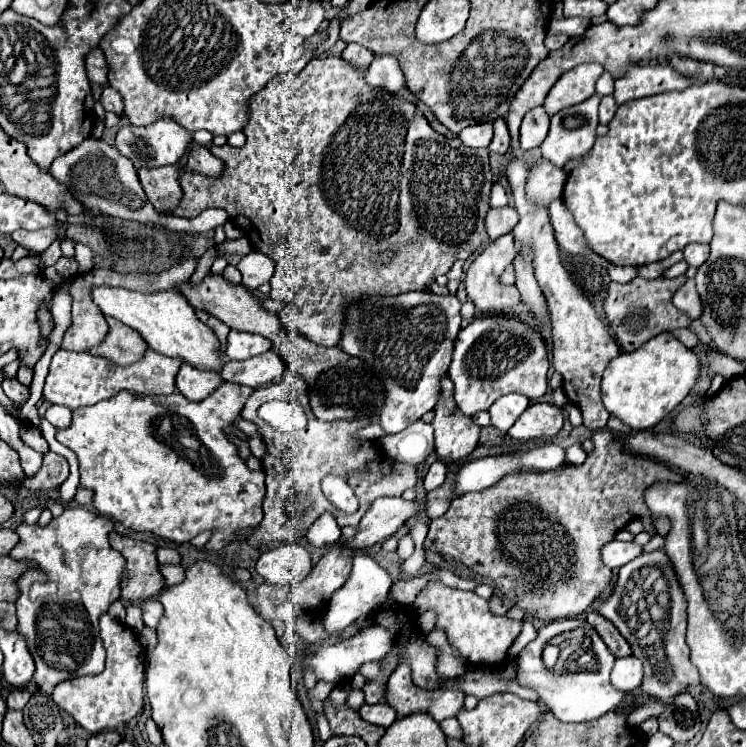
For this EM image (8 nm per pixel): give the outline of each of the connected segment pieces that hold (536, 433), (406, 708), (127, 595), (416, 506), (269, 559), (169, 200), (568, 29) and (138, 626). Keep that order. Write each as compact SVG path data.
M536 402L522 412L522 418L508 430L508 436L520 442L534 438L552 438L562 428L562 408L546 402Z
M398 654L398 666L388 678L388 704L396 710L398 718L414 712L426 712L436 722L452 718L464 706L464 692L456 690L420 690L412 684L408 656Z
M116 532L110 536L110 544L126 558L128 580L122 582L120 600L124 604L142 604L148 598L156 598L164 590L164 578L156 560L156 546Z
M376 498L376 502L360 520L356 538L352 538L346 544L358 552L376 542L382 542L390 538L410 518L416 518L424 508L426 502L420 504L418 500L408 502L404 498Z
M278 544L266 550L258 562L256 572L272 586L290 586L302 582L312 570L310 554L300 544Z
M172 164L154 170L138 170L140 184L158 212L168 214L178 208L178 202L182 200L182 186L178 182L178 174L182 168L182 164Z
M560 18L560 20L550 20L548 24L548 32L550 34L568 34L568 36L582 36L586 32L586 28L590 26L590 20L586 18Z
M126 606L126 620L124 624L126 626L132 626L134 632L140 632L144 628L144 622L142 622L142 610L136 608L136 606Z

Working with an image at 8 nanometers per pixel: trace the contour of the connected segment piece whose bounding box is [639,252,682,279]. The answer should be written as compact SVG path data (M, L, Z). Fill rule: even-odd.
M674 252L672 256L668 256L666 260L660 260L660 262L654 262L654 264L646 264L639 268L639 275L646 279L655 279L662 276L663 272L670 268L672 264L680 262L682 260L682 252Z

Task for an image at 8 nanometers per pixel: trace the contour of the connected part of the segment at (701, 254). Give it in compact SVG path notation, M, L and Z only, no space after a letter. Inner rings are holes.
M688 244L684 248L684 260L690 264L690 266L702 266L702 262L706 262L710 254L710 246L706 244Z

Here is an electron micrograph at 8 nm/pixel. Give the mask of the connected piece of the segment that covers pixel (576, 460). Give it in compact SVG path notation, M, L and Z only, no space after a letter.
M574 444L574 446L570 446L570 448L566 450L566 462L568 462L568 464L580 466L584 460L586 460L586 452L582 450L580 444Z

